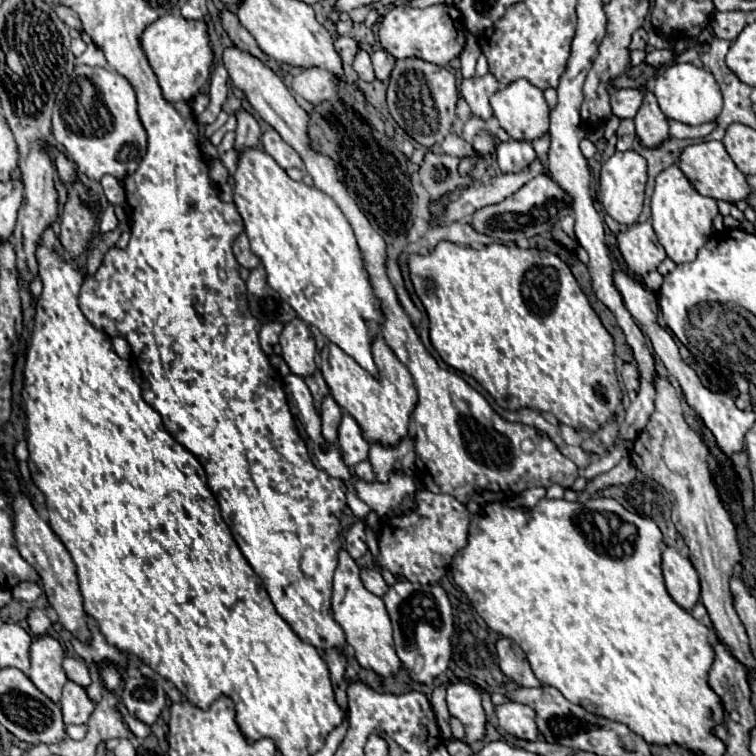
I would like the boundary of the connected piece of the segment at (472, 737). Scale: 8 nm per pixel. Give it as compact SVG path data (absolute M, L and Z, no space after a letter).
M456 683L448 687L448 711L458 717L464 725L462 741L472 745L486 737L486 713L482 709L480 693L466 683Z

